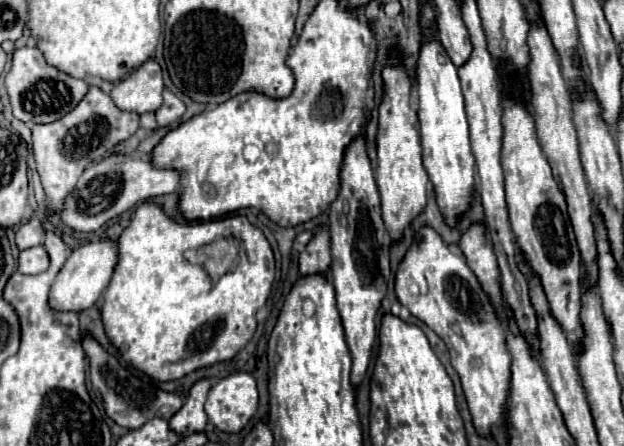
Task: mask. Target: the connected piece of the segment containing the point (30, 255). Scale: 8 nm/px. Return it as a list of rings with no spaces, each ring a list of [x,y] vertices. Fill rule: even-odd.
[[[31,247],[21,251],[19,255],[19,271],[25,275],[37,275],[49,267],[49,255],[45,253],[45,247]]]

